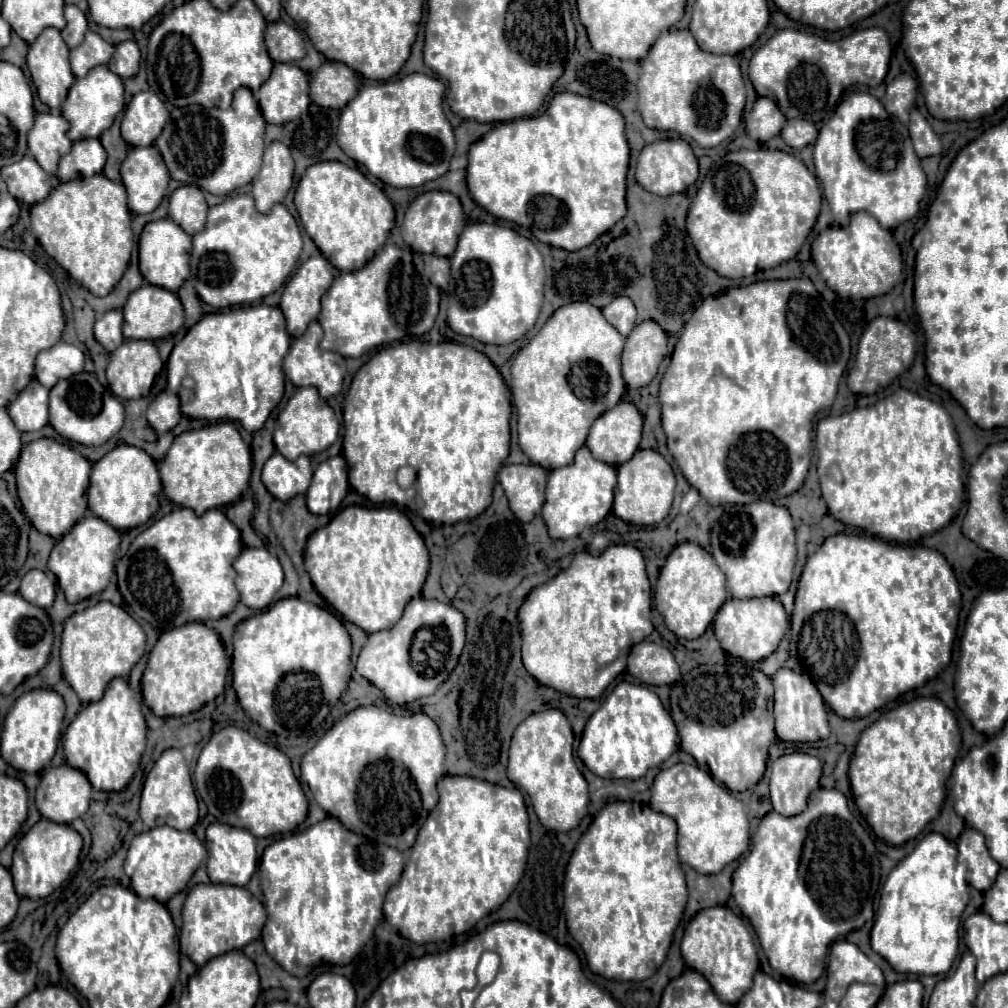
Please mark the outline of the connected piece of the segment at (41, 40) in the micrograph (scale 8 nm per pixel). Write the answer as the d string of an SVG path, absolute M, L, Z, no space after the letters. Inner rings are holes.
M44 29L44 33L40 33L40 37L30 45L26 59L40 101L48 107L60 107L70 85L74 83L68 47L64 45L60 31Z

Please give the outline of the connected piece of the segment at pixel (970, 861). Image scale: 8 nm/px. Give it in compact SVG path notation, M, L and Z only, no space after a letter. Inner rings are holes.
M968 827L964 829L956 845L960 861L964 861L964 865L968 867L968 883L978 891L990 889L996 881L1000 865L990 857L988 847L984 843L984 835Z

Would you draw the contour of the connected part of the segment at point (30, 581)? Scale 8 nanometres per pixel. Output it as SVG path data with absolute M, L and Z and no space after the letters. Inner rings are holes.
M32 569L22 577L20 595L26 601L32 601L34 605L38 605L42 609L48 609L54 603L54 593L56 593L56 587L44 571Z

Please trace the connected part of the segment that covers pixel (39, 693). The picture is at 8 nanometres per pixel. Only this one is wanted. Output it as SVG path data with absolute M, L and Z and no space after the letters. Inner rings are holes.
M32 689L20 695L6 715L2 731L2 757L8 765L26 773L40 773L58 749L66 703L52 689Z

